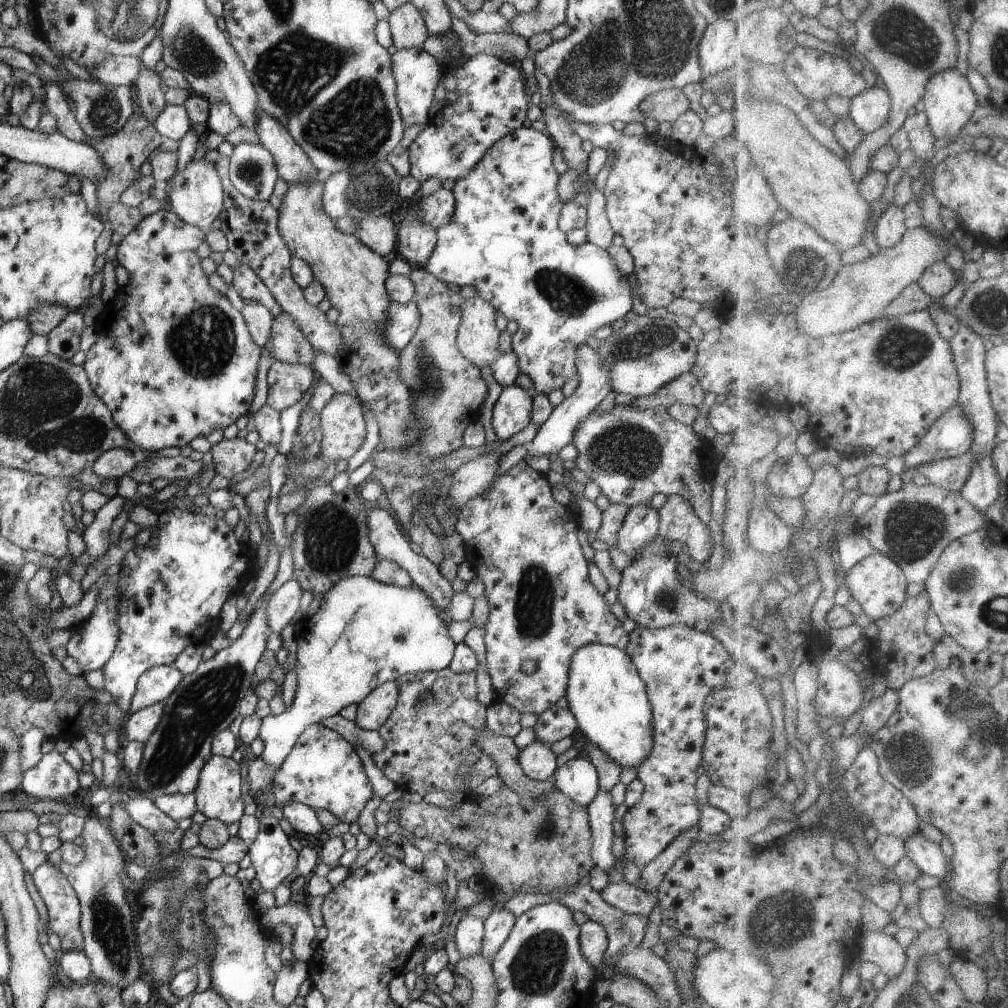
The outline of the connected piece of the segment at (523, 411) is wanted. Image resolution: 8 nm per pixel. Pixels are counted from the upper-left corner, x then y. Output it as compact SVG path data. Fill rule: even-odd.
M516 383L504 387L493 406L492 426L500 441L512 438L531 422L533 398Z

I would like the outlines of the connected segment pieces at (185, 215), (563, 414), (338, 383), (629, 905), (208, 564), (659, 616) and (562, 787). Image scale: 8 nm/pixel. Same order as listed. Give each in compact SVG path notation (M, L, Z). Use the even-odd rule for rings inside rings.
M204 158L192 159L183 170L177 169L165 185L168 183L172 186L167 195L169 210L182 222L200 227L207 233L211 229L212 222L222 212L224 202L223 184L215 163L208 162Z
M587 344L582 345L577 352L576 357L577 372L580 375L579 384L571 396L566 397L562 403L553 409L552 414L539 426L534 439L527 445L529 457L531 455L549 455L556 454L561 448L564 448L570 442L573 442L573 432L577 424L594 411L601 400L606 398L606 394L613 390L610 380L610 369L604 364L600 353Z
M315 352L315 359L312 366L317 378L333 386L337 393L351 394L355 396L357 401L360 400L352 386L350 377L342 370L338 359Z
M626 881L618 884L609 883L600 894L610 906L621 910L623 913L643 916L647 919L650 912L658 904L656 892L651 893Z
M178 501L176 504L172 504L169 508L164 508L163 511L159 514L159 528L157 533L158 542L154 545L153 548L150 547L150 543L147 543L144 546L136 546L133 549L130 549L122 559L122 562L119 566L121 570L121 575L118 585L118 604L117 604L117 625L119 628L119 637L117 638L117 645L114 651L114 654L110 657L110 660L101 668L104 675L104 687L102 690L108 693L113 702L116 703L116 706L119 706L122 711L125 713L129 710L129 706L132 700L132 697L135 694L137 689L137 682L139 676L142 676L144 672L152 667L157 667L158 665L173 665L176 657L186 646L190 644L201 644L206 646L208 638L212 636L207 636L207 632L210 630L211 620L216 620L220 616L221 608L224 606L228 596L230 594L240 594L244 589L245 585L251 579L251 576L254 575L254 563L255 563L255 553L250 549L250 547L240 543L232 528L223 519L216 518L216 516L204 516L200 513L190 513L182 512L181 502Z
M656 535L650 542L647 542L636 554L630 566L621 571L621 581L618 589L618 600L624 607L624 610L638 627L663 629L674 625L689 626L701 633L709 633L711 626L721 620L725 610L732 605L726 605L718 599L708 598L706 596L696 596L688 588L688 585L681 579L677 573L676 555L668 551L668 544L665 538Z
M579 756L567 761L555 770L552 778L556 789L585 807L600 792L596 767L586 757Z

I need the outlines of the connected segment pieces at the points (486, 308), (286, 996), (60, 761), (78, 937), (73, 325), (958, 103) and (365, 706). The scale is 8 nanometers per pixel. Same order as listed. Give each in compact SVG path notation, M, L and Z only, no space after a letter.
M465 299L461 306L461 323L457 347L462 356L480 368L491 366L501 355L498 349L500 331L496 326L497 310L484 299Z
M294 961L289 965L284 964L277 972L277 979L274 983L273 997L277 1003L288 1007L296 1000L298 990L304 980L310 978L309 966L302 961Z
M55 749L45 754L34 768L23 774L20 790L39 800L61 801L80 788L78 773Z
M49 862L41 864L31 873L32 882L36 886L44 904L47 906L49 920L48 928L55 932L61 940L61 948L65 951L78 951L83 946L83 932L81 931L81 906L75 890L60 869Z
M76 309L70 311L48 334L48 352L70 361L78 352L79 340L84 330L83 314Z
M957 68L935 76L931 84L928 85L928 94L924 98L924 102L934 134L937 138L947 136L950 140L958 138L981 107L978 102L978 94L972 88L972 82Z
M386 681L367 694L357 705L357 715L353 720L362 730L377 731L386 722L386 719L396 706L399 686L396 681Z

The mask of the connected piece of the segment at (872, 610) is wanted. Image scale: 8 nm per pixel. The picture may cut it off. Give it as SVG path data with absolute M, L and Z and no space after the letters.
M877 551L860 564L856 564L846 576L846 583L852 589L857 600L862 603L866 614L875 622L878 619L891 617L899 613L910 597L908 595L908 584L911 581L904 567L882 551Z

